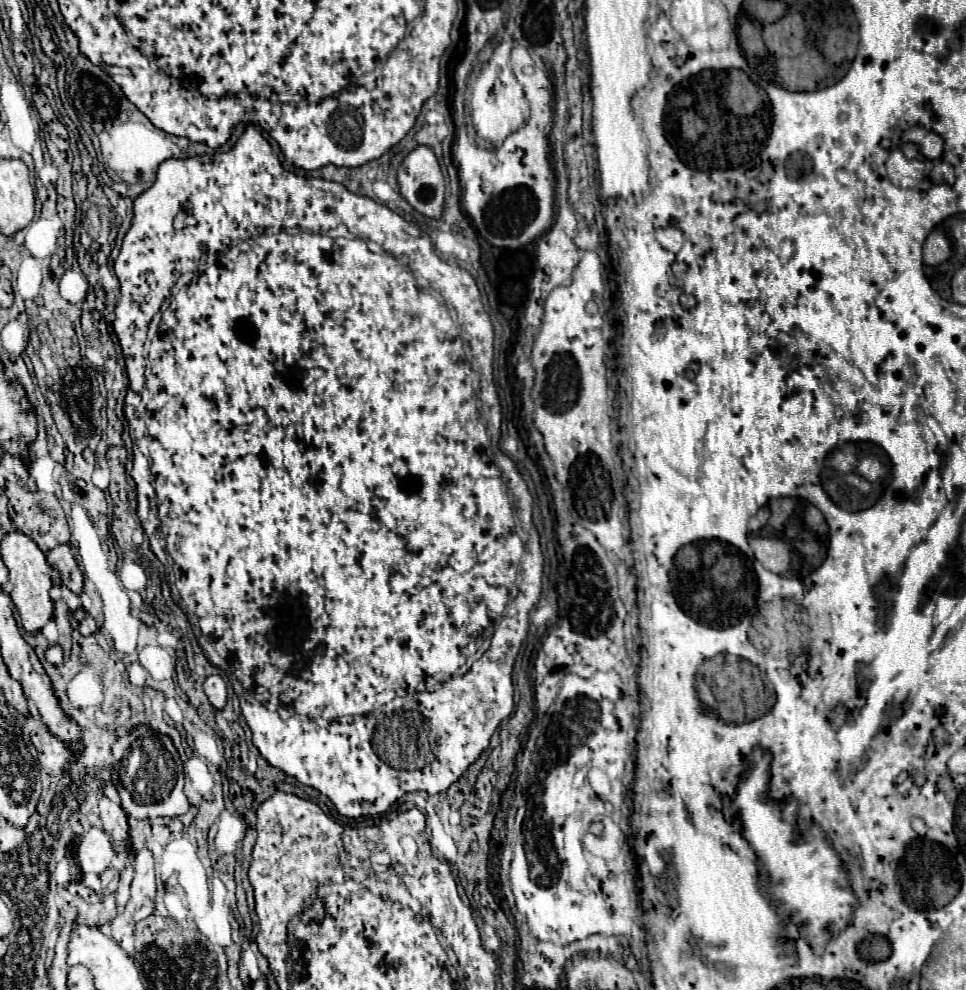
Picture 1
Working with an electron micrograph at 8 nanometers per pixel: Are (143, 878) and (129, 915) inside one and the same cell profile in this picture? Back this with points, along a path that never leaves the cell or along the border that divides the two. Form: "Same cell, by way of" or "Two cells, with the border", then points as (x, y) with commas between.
Same cell, by way of (136, 892)

